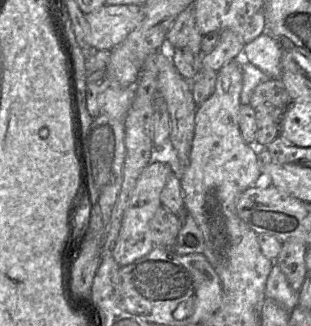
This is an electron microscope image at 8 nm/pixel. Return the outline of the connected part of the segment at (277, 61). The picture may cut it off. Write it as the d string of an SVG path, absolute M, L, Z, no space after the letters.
M262 33L253 41L244 44L242 57L270 78L279 78L283 50L276 38L269 33Z

